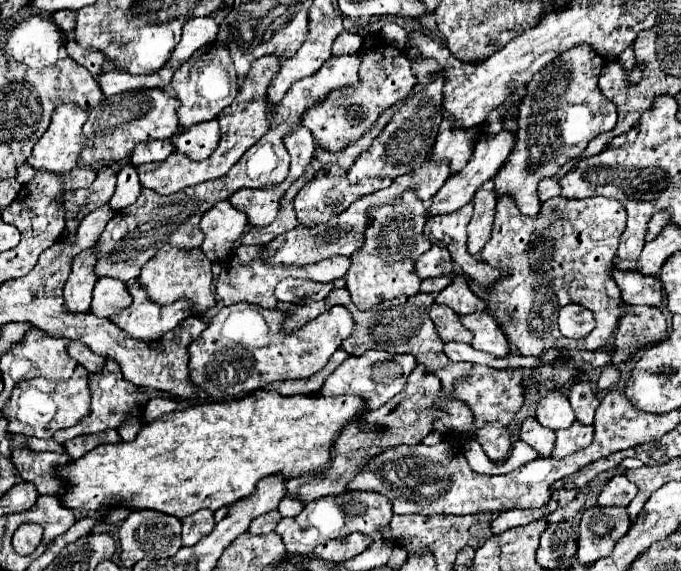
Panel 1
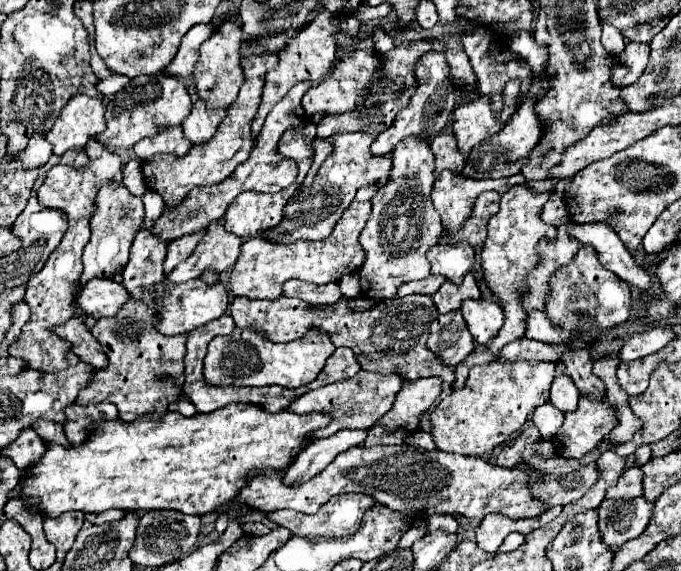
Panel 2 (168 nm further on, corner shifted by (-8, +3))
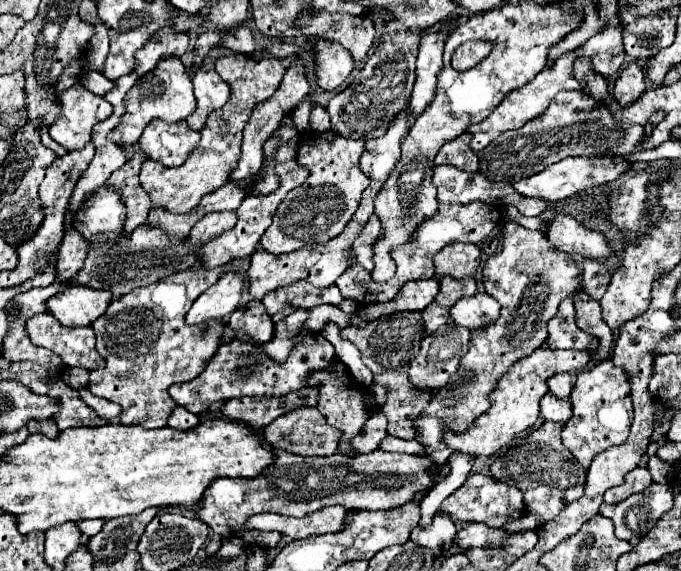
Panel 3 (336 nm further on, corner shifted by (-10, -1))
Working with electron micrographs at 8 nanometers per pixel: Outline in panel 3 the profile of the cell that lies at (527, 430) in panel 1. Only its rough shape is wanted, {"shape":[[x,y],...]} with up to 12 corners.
{"shape":[[548,394],[540,402],[544,420],[566,424],[572,416],[568,400]]}

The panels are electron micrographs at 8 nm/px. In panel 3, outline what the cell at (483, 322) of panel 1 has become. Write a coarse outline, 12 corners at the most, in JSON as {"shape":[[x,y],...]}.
{"shape":[[478,292],[460,298],[450,316],[458,326],[482,330],[500,318],[500,304]]}

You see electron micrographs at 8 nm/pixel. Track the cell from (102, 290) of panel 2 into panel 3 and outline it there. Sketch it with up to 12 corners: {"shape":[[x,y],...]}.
{"shape":[[74,284],[48,300],[64,326],[90,326],[110,290]]}

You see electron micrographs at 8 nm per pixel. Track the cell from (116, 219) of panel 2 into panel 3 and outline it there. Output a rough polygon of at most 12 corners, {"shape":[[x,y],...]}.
{"shape":[[138,150],[112,172],[108,186],[126,206],[122,236],[146,222],[152,206],[138,182],[144,154]]}

